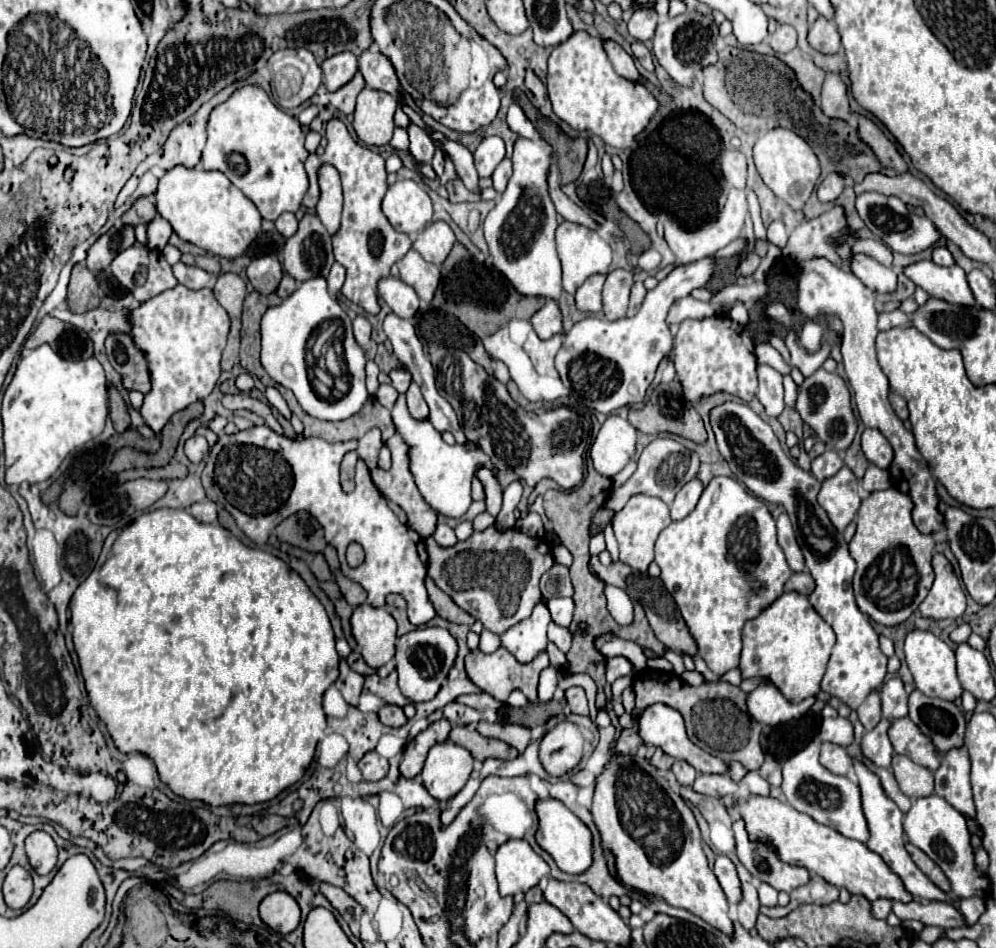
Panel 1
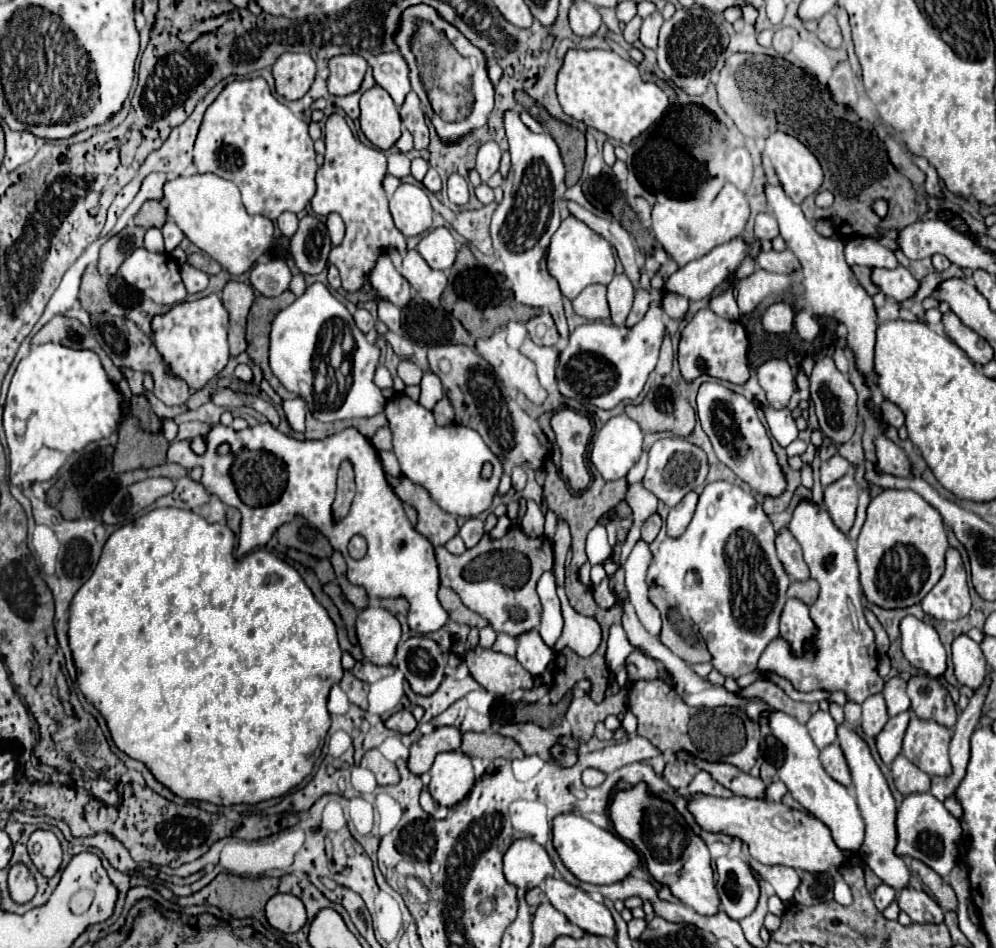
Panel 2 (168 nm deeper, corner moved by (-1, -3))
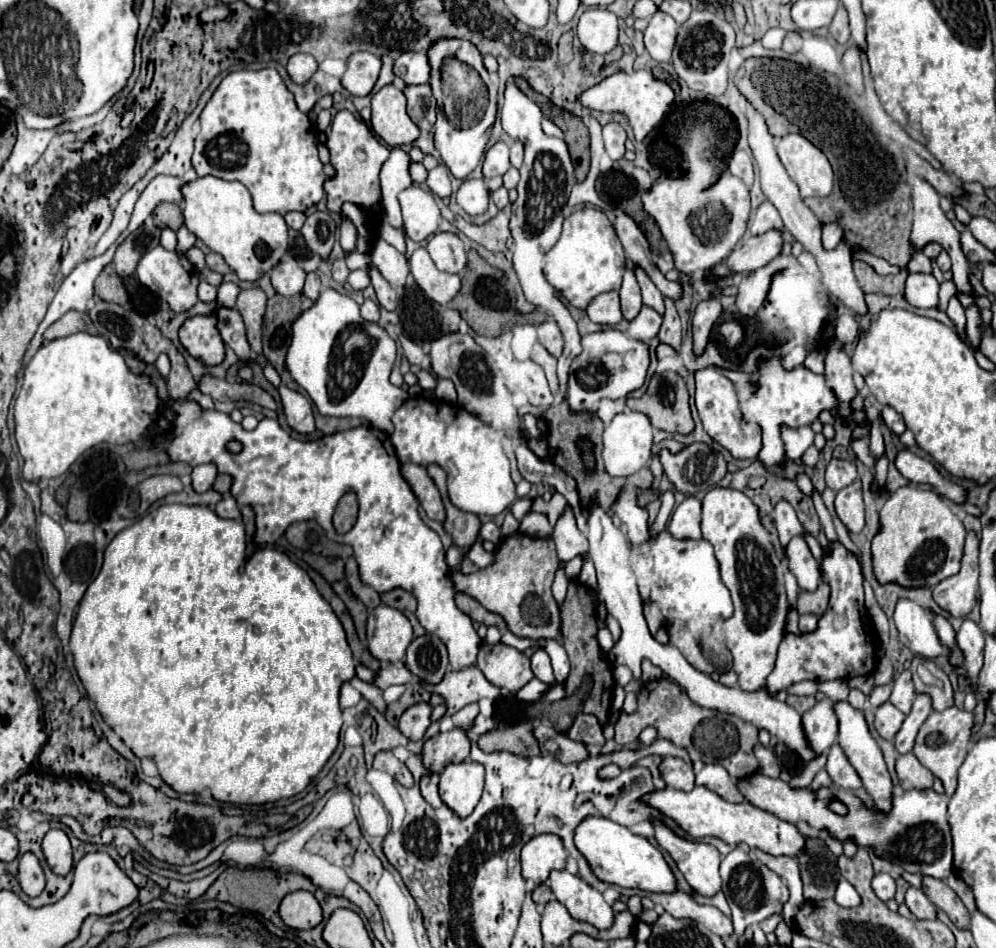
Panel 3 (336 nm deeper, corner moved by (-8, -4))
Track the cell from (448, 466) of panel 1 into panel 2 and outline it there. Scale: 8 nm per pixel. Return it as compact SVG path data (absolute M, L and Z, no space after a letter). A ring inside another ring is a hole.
M396 393L386 403L384 413L394 433L394 455L400 463L402 475L428 487L428 493L442 511L458 517L476 517L490 507L502 477L502 463L474 429L460 425L438 427L432 411L420 407L420 403L414 403L404 393ZM486 461L493 467L490 479L480 477L480 469Z

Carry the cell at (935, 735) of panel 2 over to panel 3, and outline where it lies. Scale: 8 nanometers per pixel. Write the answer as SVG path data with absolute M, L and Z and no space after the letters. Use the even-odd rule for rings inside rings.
M951 706L943 712L931 712L929 718L923 722L917 740L915 740L915 748L913 754L917 756L917 760L929 768L933 772L933 776L937 776L943 786L945 786L945 794L951 796L957 788L957 770L963 764L967 750L969 750L969 740L971 740L971 728L973 728L973 712L961 710L957 706Z

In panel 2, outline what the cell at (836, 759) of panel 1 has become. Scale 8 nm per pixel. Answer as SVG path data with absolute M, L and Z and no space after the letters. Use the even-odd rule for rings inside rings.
M832 743L828 747L824 747L820 751L820 761L826 769L826 773L836 779L838 783L842 783L844 787L850 787L852 785L852 777L850 777L850 769L848 769L848 763L846 763L846 757L840 749L838 743Z

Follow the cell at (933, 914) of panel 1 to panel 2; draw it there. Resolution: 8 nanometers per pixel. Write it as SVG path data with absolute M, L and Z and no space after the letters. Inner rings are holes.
M906 887L898 895L898 905L914 923L942 923L942 907L920 887Z

